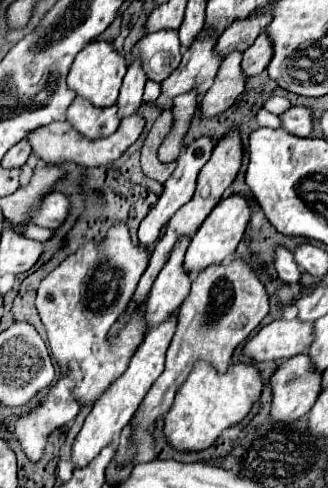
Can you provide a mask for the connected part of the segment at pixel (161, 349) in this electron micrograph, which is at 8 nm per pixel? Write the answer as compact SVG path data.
M169 318L165 320L161 326L155 326L153 330L149 330L141 342L141 346L137 348L137 352L133 354L127 370L113 382L113 386L95 402L93 410L89 412L81 432L75 438L75 444L71 448L71 462L75 468L83 468L87 466L105 446L117 442L117 438L121 436L121 430L131 422L137 406L141 404L141 400L145 398L145 394L149 392L149 388L153 386L153 382L161 376L163 372L163 362L165 362L165 352L167 346L171 342L173 330L175 330L175 320L177 318Z

